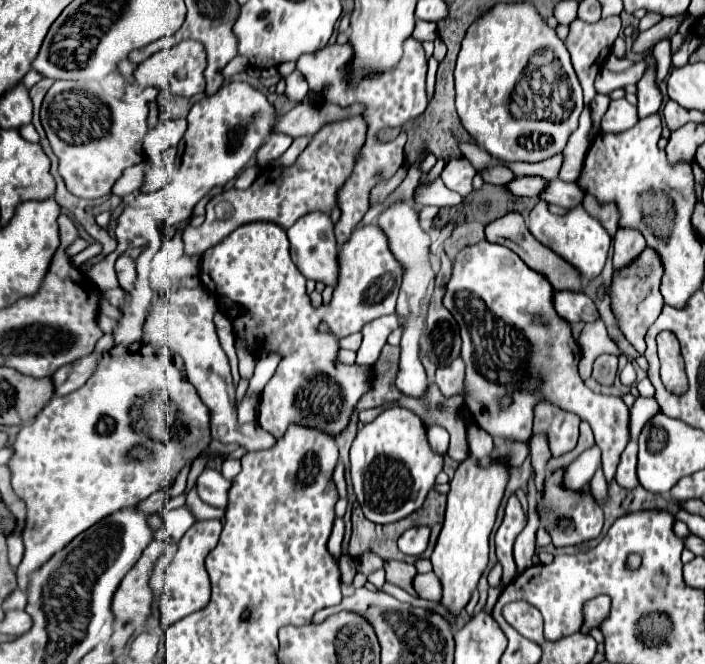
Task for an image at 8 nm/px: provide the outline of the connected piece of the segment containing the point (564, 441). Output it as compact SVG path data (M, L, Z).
M539 403L535 407L533 433L549 433L549 447L553 457L559 457L567 451L573 451L579 439L579 417L567 413L551 403Z

